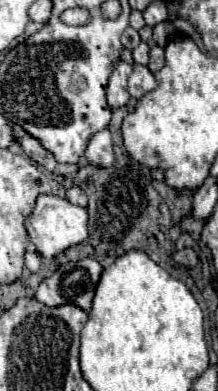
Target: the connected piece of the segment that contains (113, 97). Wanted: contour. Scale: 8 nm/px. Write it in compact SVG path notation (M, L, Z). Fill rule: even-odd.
M119 62L109 78L107 84L107 102L111 108L123 108L129 102L129 92L127 92L127 78L131 74L133 66L127 62Z

